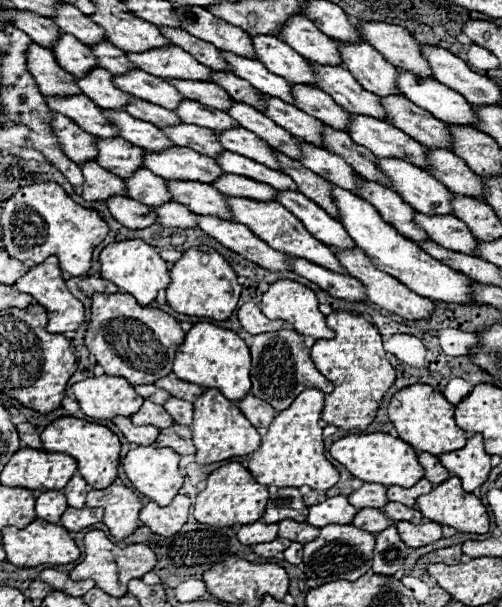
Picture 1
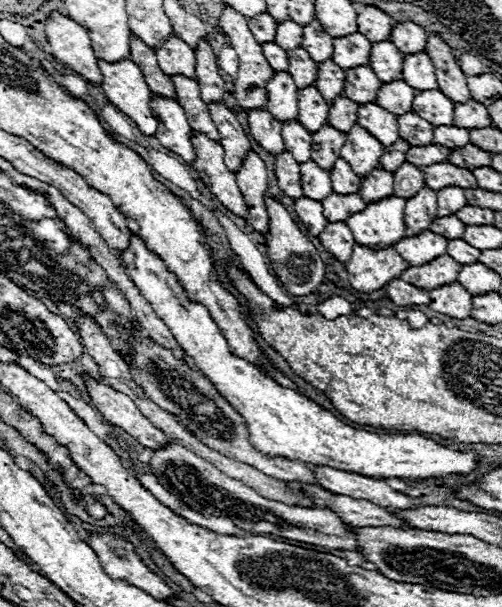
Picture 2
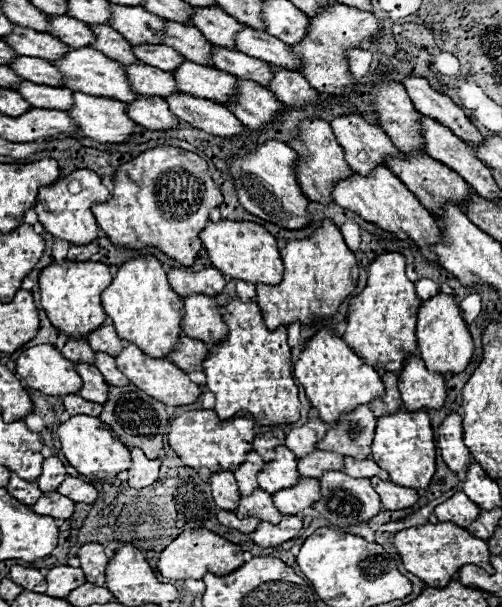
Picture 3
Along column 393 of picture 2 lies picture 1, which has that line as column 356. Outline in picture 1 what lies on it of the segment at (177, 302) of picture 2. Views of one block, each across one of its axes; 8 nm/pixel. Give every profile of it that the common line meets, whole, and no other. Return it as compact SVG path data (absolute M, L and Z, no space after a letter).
M384 432L344 436L330 446L330 454L334 460L338 460L342 466L346 466L346 470L354 478L358 478L362 482L410 488L424 476L424 468L418 464L416 450L410 444L406 444L404 440L384 434Z

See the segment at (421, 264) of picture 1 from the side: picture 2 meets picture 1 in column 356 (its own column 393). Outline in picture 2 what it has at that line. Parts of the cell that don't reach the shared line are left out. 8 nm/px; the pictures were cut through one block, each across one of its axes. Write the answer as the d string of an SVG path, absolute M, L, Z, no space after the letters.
M398 196L384 198L368 204L362 212L356 212L346 224L352 228L354 240L360 246L380 250L394 246L404 234L404 206L406 200Z

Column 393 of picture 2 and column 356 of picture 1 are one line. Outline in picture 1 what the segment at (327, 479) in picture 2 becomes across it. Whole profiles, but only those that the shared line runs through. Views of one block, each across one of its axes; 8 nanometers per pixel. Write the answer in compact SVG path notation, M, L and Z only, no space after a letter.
M364 482L358 490L354 490L354 492L348 496L348 500L350 500L350 504L354 504L358 510L360 510L360 508L382 508L382 506L386 506L386 502L388 502L388 498L386 498L386 486Z

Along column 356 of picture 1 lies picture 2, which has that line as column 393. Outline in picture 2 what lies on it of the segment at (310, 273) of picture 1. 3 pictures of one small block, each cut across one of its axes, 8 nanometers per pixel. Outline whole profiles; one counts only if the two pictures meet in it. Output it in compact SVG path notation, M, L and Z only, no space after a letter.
M392 280L386 286L386 292L390 296L390 300L396 306L424 306L430 302L428 290L416 288L404 280Z

